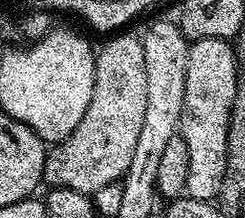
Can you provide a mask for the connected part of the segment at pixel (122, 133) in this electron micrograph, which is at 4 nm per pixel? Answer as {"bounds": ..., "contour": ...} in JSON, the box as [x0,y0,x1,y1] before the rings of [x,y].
{"bounds":[44,32,146,196],"contour":[[[117,32],[107,39],[104,47],[96,50],[96,71],[94,72],[94,96],[90,96],[90,108],[86,116],[66,136],[66,140],[55,143],[47,151],[44,160],[44,182],[49,187],[74,188],[78,192],[92,196],[106,184],[119,182],[134,160],[134,148],[138,145],[138,135],[142,119],[146,117],[146,56],[142,56],[143,41],[132,32]]]}

